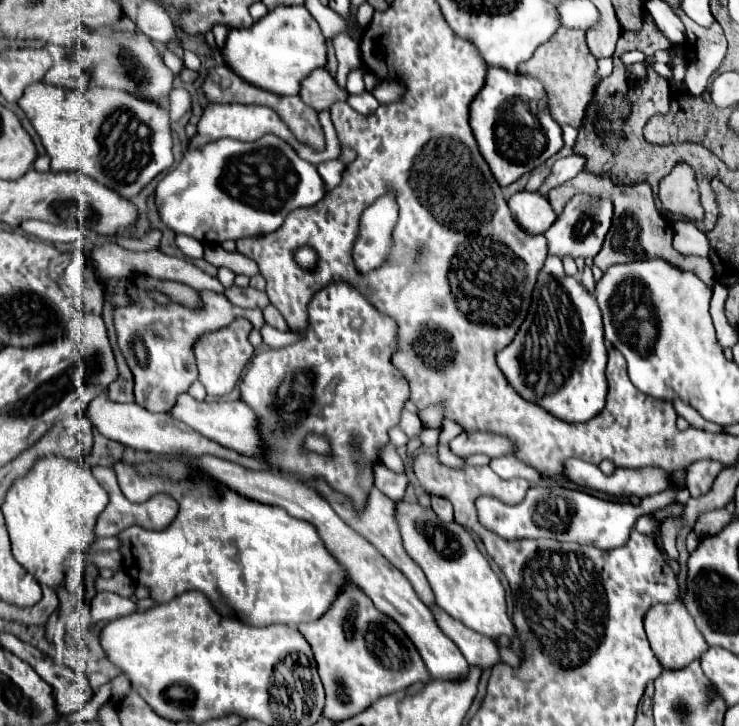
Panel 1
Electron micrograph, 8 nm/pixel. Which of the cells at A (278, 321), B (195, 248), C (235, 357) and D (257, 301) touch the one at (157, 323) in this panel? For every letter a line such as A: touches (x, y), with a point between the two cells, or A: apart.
A: touches (262, 316)
B: apart
C: touches (215, 330)
D: touches (239, 305)

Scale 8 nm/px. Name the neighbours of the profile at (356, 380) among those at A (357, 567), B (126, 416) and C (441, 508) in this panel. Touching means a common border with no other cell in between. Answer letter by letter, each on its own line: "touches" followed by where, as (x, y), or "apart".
A: touches (288, 476)
B: touches (265, 464)
C: apart

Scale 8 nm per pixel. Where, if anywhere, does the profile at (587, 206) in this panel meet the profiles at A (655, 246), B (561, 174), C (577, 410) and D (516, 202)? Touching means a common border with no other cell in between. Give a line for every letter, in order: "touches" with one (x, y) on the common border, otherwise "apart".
A: touches (599, 198)
B: apart
C: touches (555, 254)
D: touches (550, 225)

